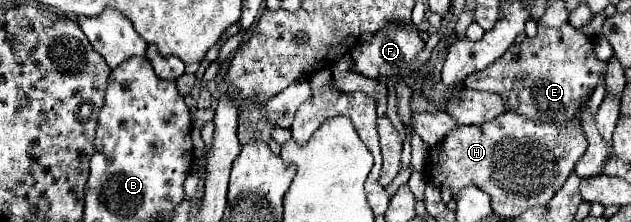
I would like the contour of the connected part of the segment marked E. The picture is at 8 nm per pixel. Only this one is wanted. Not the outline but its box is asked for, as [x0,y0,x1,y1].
[465,22,603,124]

